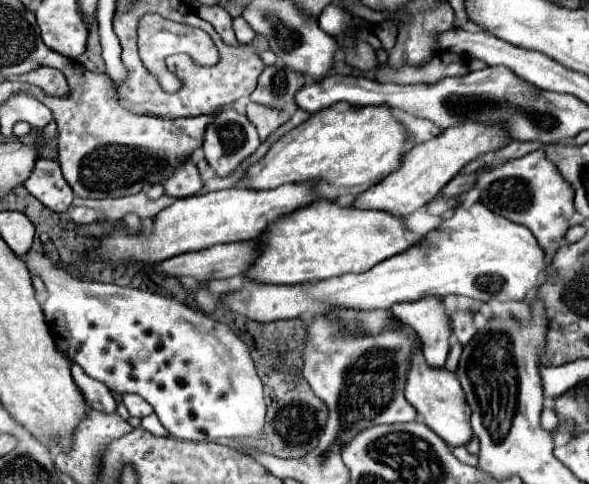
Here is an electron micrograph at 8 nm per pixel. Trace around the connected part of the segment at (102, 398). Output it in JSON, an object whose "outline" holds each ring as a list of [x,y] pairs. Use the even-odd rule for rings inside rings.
{"outline":[[[71,364],[71,376],[73,376],[73,382],[77,384],[77,388],[81,390],[89,408],[105,412],[105,414],[113,414],[117,410],[117,402],[103,382],[89,378],[77,364]]]}

